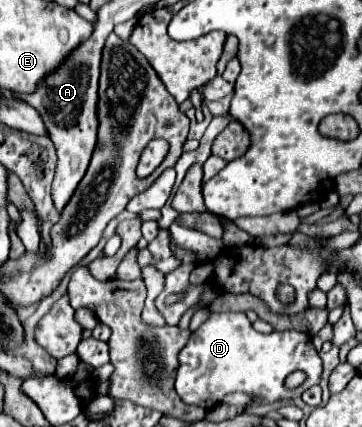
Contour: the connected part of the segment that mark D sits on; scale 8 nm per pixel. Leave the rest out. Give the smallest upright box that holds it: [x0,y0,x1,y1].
[176,311,322,411]

